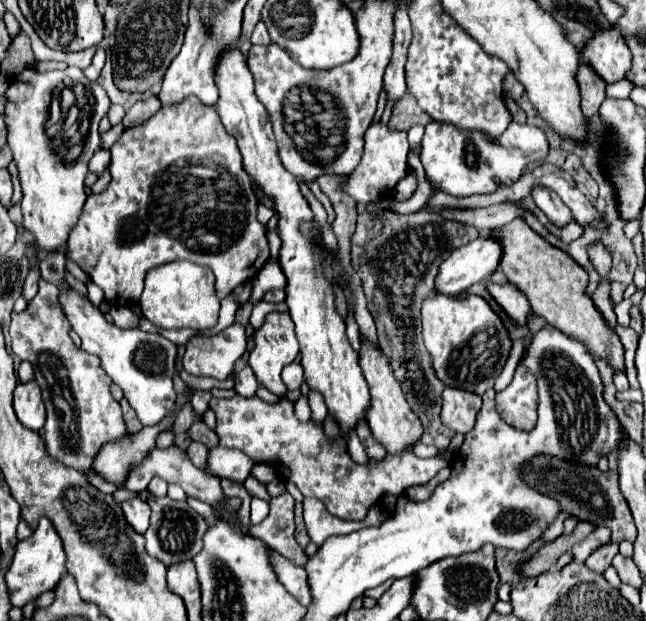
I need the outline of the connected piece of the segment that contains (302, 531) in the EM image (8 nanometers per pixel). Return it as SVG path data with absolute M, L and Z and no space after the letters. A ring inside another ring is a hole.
M296 505L296 541L300 543L300 547L306 547L310 543L310 537L306 533L306 525L302 519L302 505Z

